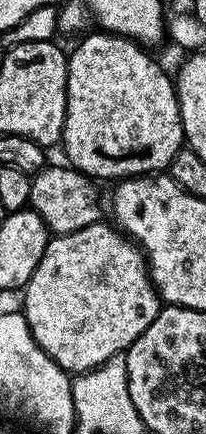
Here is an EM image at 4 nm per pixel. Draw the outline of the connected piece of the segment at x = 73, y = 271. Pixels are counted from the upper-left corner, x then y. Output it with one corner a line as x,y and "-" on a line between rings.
99,221
84,229
76,229
76,233
54,235
44,249
44,257
40,257
40,265
36,265
36,273
32,273
32,277
26,282
24,288
24,294
26,294
24,314
30,326
32,337
38,342
40,349
44,349
44,353
48,353
48,357
52,357
52,361
59,363
67,373
93,371
101,363
107,363
113,355
126,352
134,344
136,337
140,337
140,333
144,333
144,329
148,329
148,325
152,325
152,321
158,316
160,310
160,296
154,289
154,282
150,279
146,257
142,254
141,246
127,238
117,226
107,223

